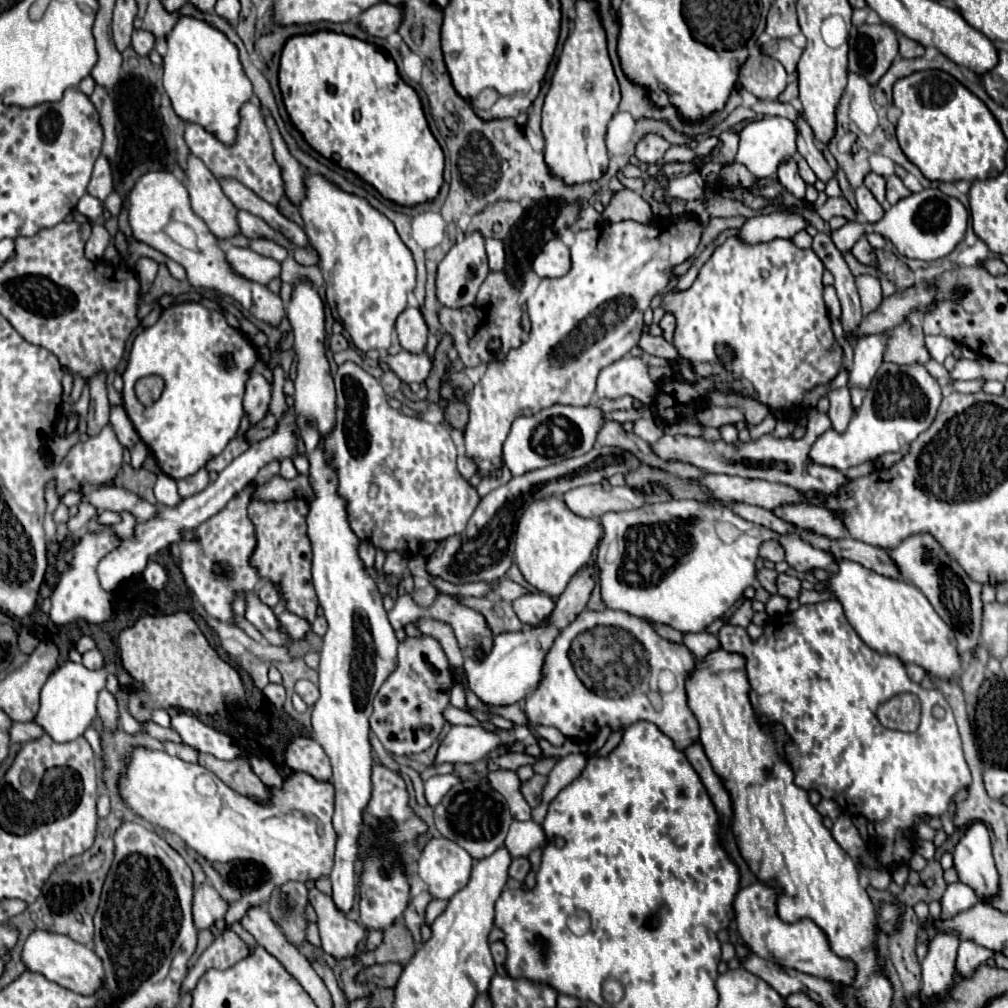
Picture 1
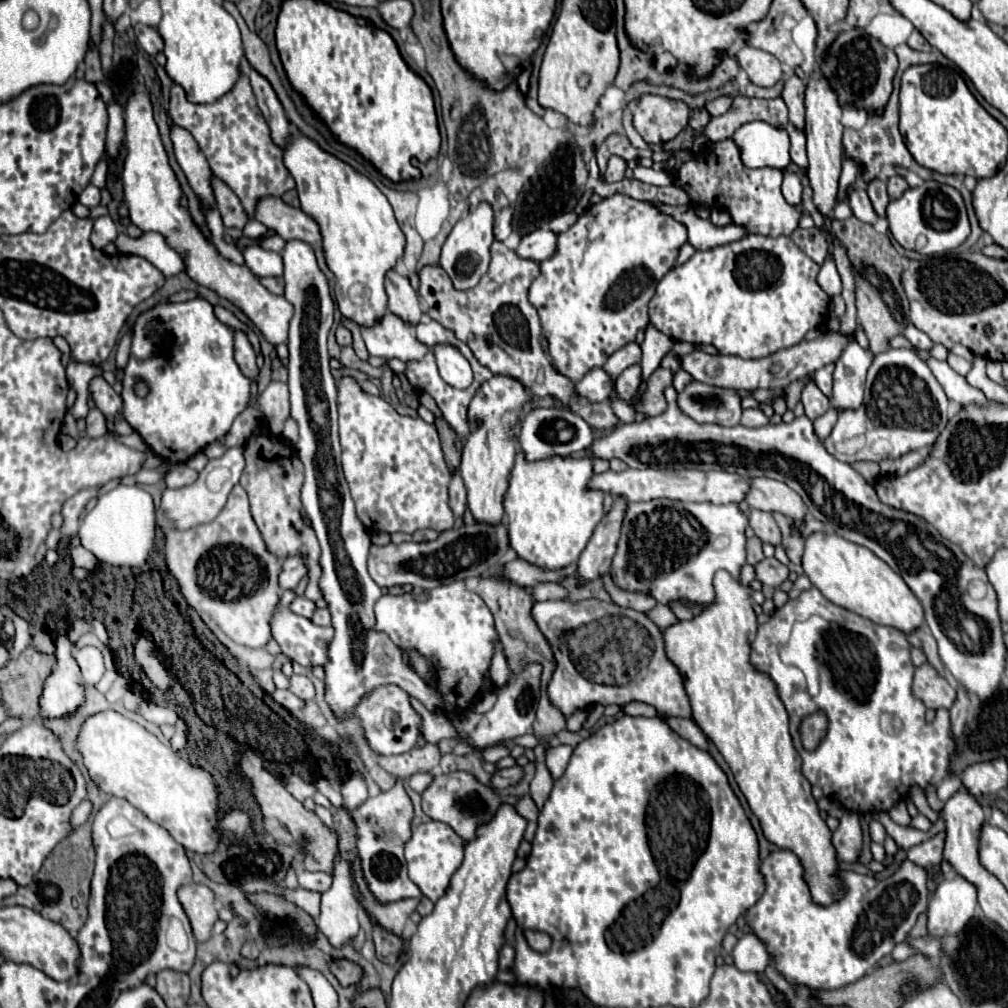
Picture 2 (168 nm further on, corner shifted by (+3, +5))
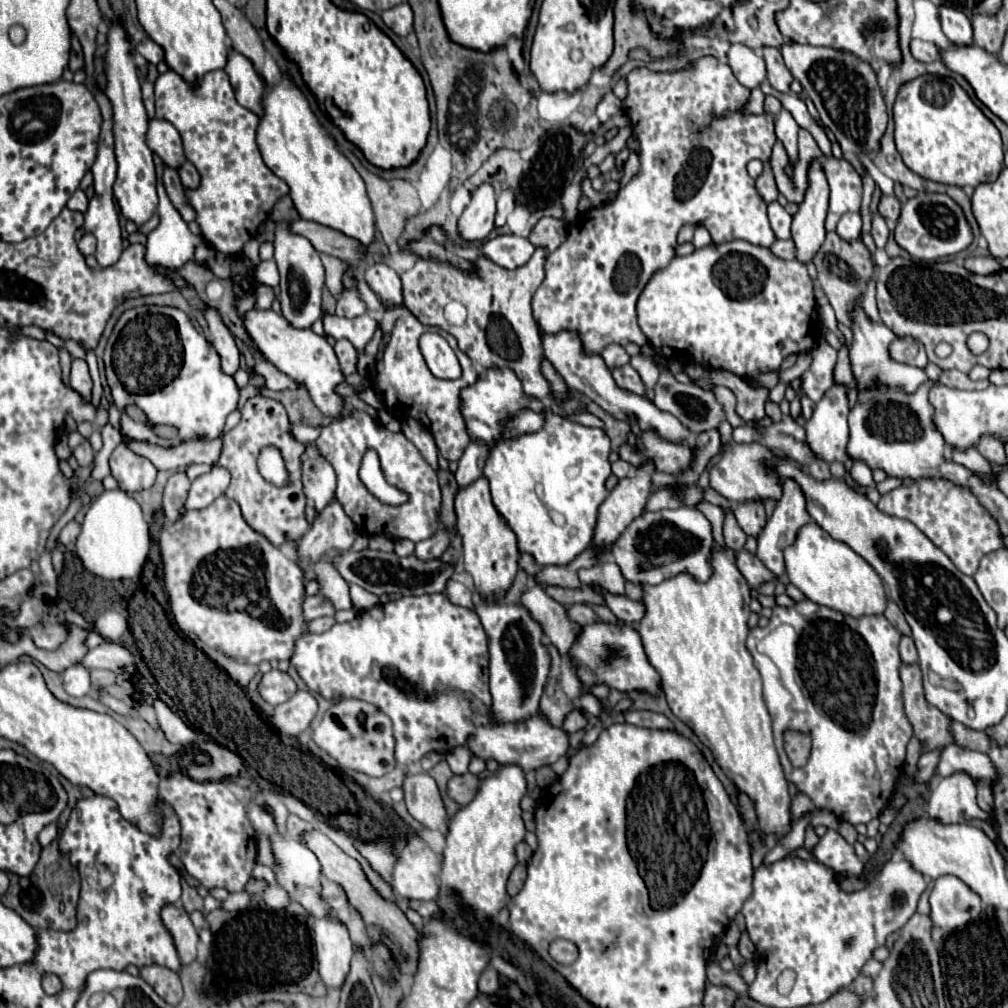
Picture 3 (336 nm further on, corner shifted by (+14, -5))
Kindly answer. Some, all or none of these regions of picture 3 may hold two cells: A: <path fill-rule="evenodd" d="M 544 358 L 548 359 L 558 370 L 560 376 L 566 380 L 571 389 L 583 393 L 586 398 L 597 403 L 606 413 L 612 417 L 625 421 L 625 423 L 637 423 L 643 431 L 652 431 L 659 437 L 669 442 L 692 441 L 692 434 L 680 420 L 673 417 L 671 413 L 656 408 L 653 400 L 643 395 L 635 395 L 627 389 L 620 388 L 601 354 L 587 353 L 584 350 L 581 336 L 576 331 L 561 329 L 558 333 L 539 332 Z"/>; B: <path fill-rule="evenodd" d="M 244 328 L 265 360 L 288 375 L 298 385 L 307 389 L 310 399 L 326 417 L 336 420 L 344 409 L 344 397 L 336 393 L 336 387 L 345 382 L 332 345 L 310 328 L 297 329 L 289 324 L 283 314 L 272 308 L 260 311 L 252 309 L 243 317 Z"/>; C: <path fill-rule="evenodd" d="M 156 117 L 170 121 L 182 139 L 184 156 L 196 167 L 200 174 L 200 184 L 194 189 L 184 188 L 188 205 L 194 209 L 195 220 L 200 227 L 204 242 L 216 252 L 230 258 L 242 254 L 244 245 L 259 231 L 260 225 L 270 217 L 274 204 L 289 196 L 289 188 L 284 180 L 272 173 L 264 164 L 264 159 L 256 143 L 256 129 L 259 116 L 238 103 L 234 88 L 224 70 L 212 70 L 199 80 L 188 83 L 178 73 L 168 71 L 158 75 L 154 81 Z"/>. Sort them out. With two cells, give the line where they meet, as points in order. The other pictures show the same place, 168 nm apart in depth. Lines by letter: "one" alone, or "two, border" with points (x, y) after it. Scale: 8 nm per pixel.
A: one
B: one
C: one

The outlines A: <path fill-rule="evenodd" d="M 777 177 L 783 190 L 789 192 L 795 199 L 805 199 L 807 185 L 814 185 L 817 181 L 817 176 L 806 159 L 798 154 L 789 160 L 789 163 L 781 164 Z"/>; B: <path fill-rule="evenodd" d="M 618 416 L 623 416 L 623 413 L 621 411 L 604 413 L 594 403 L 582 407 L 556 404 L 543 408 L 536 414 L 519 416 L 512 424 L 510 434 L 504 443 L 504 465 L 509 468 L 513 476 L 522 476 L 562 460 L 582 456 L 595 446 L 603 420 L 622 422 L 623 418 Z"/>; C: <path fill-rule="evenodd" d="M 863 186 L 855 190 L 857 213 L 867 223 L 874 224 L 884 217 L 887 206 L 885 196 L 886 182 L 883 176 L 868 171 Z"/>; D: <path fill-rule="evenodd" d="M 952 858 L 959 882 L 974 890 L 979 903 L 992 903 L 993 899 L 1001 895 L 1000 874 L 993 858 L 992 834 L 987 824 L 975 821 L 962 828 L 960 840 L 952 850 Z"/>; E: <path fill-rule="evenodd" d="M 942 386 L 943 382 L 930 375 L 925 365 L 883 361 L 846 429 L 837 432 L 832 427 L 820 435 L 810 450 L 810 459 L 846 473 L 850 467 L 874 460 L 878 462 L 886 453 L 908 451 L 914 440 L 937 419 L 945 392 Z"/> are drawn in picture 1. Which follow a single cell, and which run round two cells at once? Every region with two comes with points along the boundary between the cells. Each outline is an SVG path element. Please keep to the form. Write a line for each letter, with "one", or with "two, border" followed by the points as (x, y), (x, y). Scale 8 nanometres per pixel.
A: two, border (800, 156), (796, 160), (797, 171), (806, 185)
B: one
C: two, border (863, 186), (873, 196), (884, 207)
D: one
E: one

